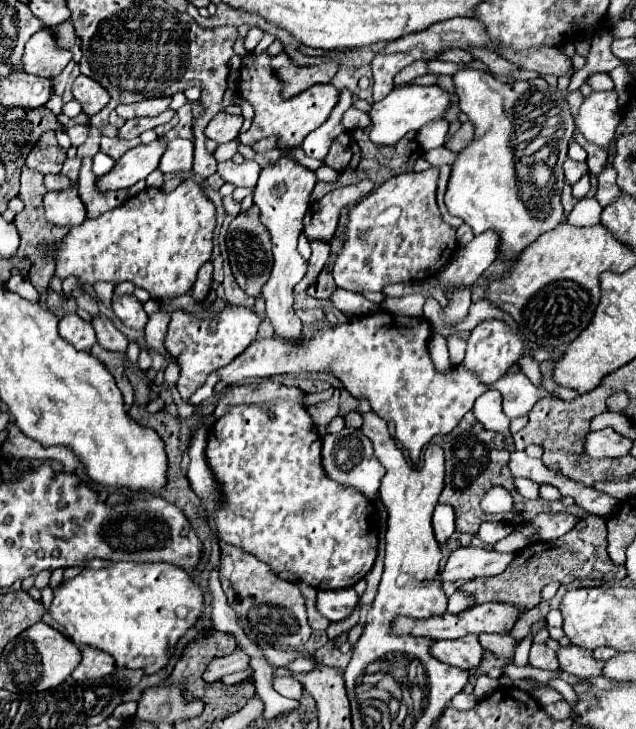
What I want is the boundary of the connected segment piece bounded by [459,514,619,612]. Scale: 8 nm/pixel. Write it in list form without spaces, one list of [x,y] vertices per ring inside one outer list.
[[[589,514],[587,518],[579,520],[575,528],[557,540],[557,546],[545,544],[545,542],[531,542],[525,550],[513,554],[513,560],[505,568],[505,572],[489,578],[475,580],[471,584],[465,584],[459,588],[459,592],[469,594],[475,598],[475,604],[483,602],[505,602],[515,606],[521,612],[527,612],[541,604],[541,590],[551,584],[569,584],[573,580],[619,580],[617,566],[611,562],[607,554],[607,530],[605,530],[605,518]]]

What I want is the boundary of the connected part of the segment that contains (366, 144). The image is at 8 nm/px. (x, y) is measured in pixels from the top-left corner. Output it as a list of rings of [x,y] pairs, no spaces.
[[[367,126],[367,128],[357,128],[357,130],[349,132],[349,134],[351,134],[349,150],[353,152],[353,156],[351,156],[347,168],[339,172],[339,178],[333,183],[318,181],[311,194],[312,202],[319,200],[321,196],[325,196],[330,191],[335,190],[339,186],[339,182],[341,187],[356,184],[361,182],[361,180],[385,182],[385,180],[391,178],[393,174],[401,174],[401,172],[409,172],[409,170],[413,170],[413,164],[415,164],[417,156],[421,154],[421,146],[419,146],[417,140],[415,140],[415,132],[403,136],[395,146],[377,146],[377,144],[373,144],[373,142],[369,140],[369,130],[371,130],[371,126]]]

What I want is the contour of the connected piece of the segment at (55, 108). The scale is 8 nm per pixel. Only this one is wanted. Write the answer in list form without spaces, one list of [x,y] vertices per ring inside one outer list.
[[[49,78],[49,80],[51,80],[51,98],[47,100],[45,108],[49,108],[53,114],[61,114],[63,102],[61,102],[61,96],[55,92],[55,78]]]

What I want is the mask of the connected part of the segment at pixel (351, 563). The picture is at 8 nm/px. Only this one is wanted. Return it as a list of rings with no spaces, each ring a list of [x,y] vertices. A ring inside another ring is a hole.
[[[267,402],[263,406],[253,406],[253,404],[239,404],[233,406],[223,418],[219,418],[207,432],[207,460],[209,466],[221,486],[221,492],[225,496],[225,502],[215,510],[215,528],[217,528],[217,536],[227,542],[227,544],[235,544],[247,552],[251,552],[253,556],[257,556],[259,560],[263,560],[265,564],[271,566],[271,570],[275,574],[289,570],[293,574],[297,574],[297,578],[317,590],[339,590],[339,588],[351,588],[355,586],[373,566],[375,556],[377,556],[377,530],[373,526],[371,516],[375,514],[375,506],[371,506],[371,502],[367,498],[361,498],[361,494],[355,488],[345,488],[339,486],[337,482],[325,478],[323,468],[321,468],[321,440],[319,434],[307,414],[305,408],[293,404],[293,402]]]

